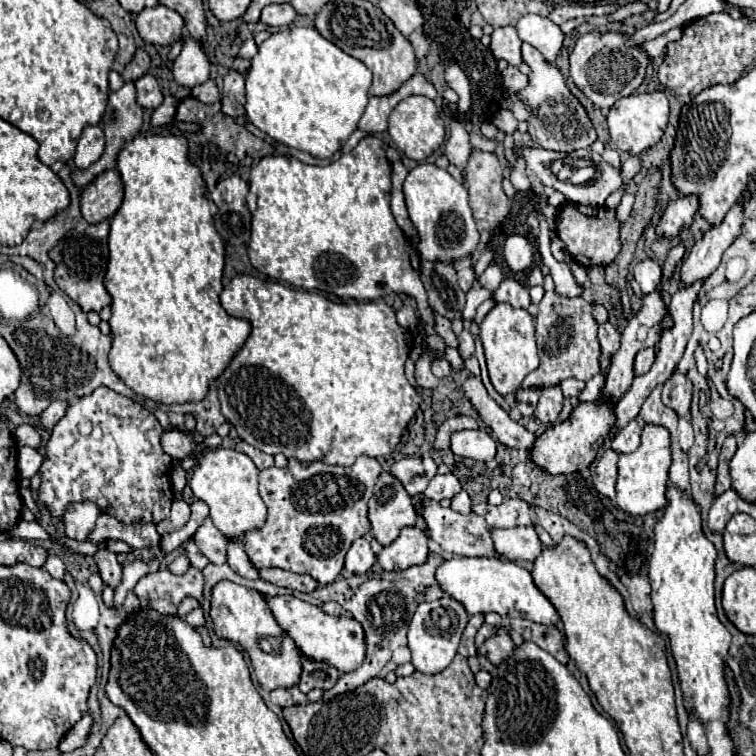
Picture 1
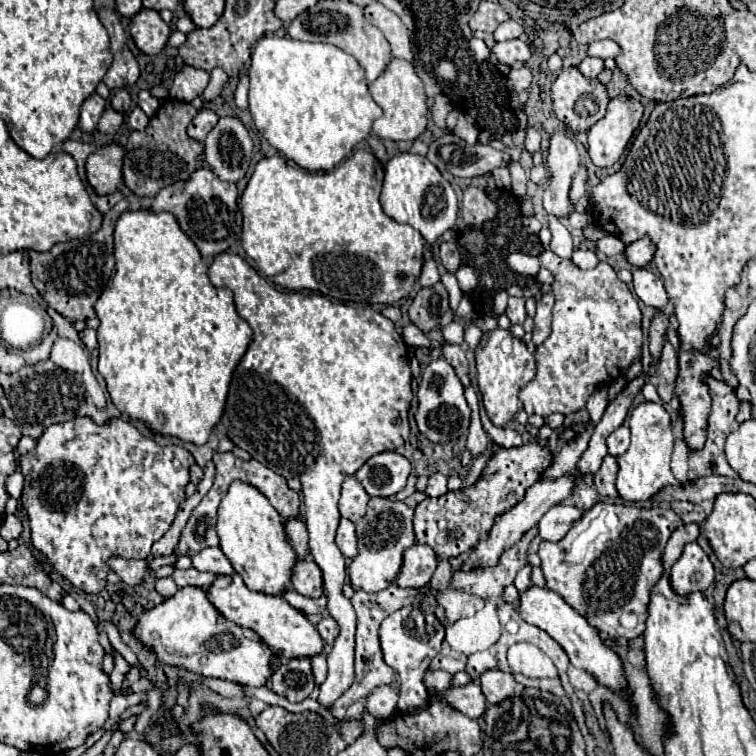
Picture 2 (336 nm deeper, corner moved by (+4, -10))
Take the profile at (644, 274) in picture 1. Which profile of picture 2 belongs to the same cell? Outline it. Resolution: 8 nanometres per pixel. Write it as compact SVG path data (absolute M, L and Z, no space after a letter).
M633 269L633 291L649 307L663 309L669 303L663 281L649 269Z

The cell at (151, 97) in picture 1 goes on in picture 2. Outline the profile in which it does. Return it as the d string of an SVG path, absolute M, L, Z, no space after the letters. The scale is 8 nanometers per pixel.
M115 109L105 111L99 119L99 131L103 131L103 133L115 133L121 125L123 125L123 113L119 113Z

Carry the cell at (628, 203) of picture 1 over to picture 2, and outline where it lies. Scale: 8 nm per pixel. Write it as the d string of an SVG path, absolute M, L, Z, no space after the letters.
M551 251L541 253L539 259L541 267L555 275L553 331L535 351L537 379L533 379L519 397L527 415L569 415L585 407L585 401L595 387L623 375L641 355L641 311L627 285L617 279L617 273L609 263L601 261L595 269L581 271L571 261L561 259Z

